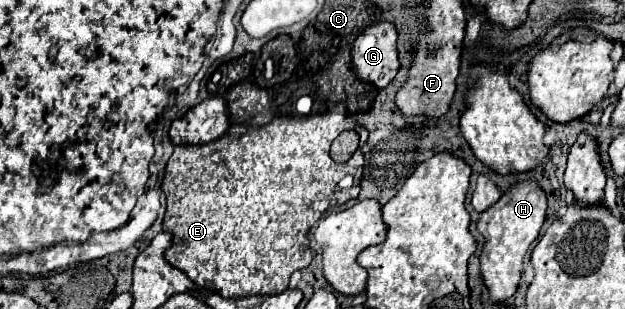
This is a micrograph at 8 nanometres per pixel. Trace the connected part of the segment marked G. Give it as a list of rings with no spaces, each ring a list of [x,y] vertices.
[[[379,22],[379,24],[365,28],[365,32],[361,32],[357,36],[357,40],[353,42],[353,48],[351,48],[351,64],[357,72],[357,76],[363,82],[369,82],[379,90],[385,88],[399,72],[399,56],[397,56],[395,44],[397,44],[397,30],[391,22]]]

